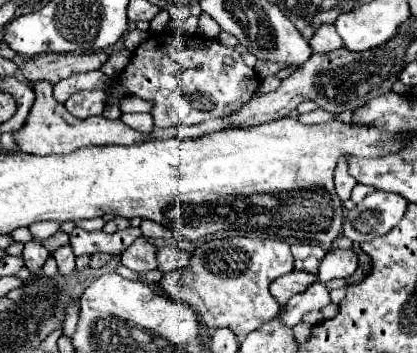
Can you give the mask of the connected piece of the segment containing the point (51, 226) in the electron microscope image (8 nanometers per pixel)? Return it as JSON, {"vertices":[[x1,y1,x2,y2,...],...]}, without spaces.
{"vertices":[[40,221,36,225,30,225,30,233,34,237,40,237,40,239,48,239,52,235,56,235,60,231,60,221]]}

